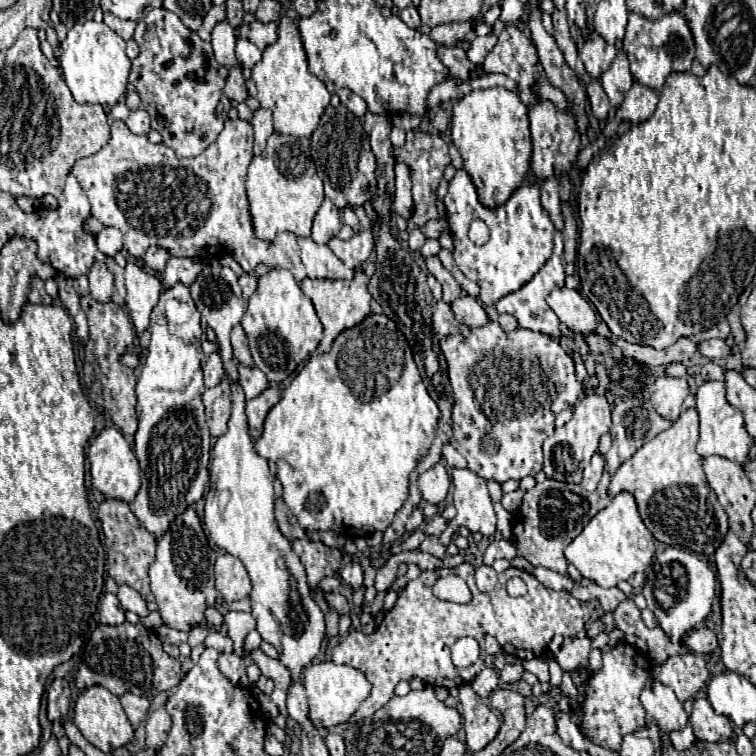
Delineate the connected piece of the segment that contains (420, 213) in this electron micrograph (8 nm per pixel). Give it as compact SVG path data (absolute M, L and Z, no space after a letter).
M419 130L407 132L403 148L395 148L393 154L395 154L395 158L401 158L411 170L413 204L415 204L411 220L415 222L415 226L423 226L427 220L441 220L437 206L435 206L437 186L439 186L439 180L443 178L445 166L451 162L449 152L447 152L447 144L443 142L443 138L439 134L427 134L427 132L419 132Z

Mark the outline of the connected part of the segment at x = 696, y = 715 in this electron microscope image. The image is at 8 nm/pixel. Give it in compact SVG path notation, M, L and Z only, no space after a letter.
M697 698L693 702L689 722L693 726L693 732L695 732L697 740L723 742L723 740L733 740L735 738L731 720L727 716L715 714L707 698Z

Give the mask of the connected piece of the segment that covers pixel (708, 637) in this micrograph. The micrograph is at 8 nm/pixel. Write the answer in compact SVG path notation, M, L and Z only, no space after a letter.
M707 626L703 628L695 628L687 638L685 638L685 644L691 652L697 652L697 654L711 654L715 648L717 648L717 636L713 630L709 630Z

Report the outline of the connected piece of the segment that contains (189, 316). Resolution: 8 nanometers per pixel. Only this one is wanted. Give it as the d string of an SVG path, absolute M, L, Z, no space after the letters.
M175 284L173 288L161 292L161 298L159 298L157 306L155 306L153 312L151 312L151 344L149 344L149 354L147 354L147 358L145 358L143 372L141 372L141 376L139 376L139 380L137 380L137 388L135 388L135 394L137 394L137 420L139 420L139 428L137 428L137 432L135 432L133 452L135 452L135 456L137 456L137 460L139 460L139 468L141 468L141 490L139 490L137 498L131 502L131 510L135 512L135 516L139 516L139 524L143 524L143 528L147 528L147 532L151 532L151 534L155 536L155 540L159 540L159 536L163 536L163 532L167 532L167 528L171 526L171 520L175 520L175 516L179 516L179 512L185 512L189 506L193 506L197 500L203 498L203 494L205 494L205 486L207 486L207 482L209 482L209 472L207 472L207 468L209 468L209 450L211 450L211 442L209 442L209 428L207 428L207 420L205 420L205 412L203 412L203 402L201 402L201 394L205 392L205 384L202 369L203 364L201 364L201 361L204 360L204 353L203 350L201 350L201 344L199 344L199 336L201 336L201 322L199 322L199 320L201 320L201 314L199 314L199 310L197 310L195 304L193 304L193 298L191 298L191 294L189 294L189 288L187 288L187 286L183 286L183 284Z

